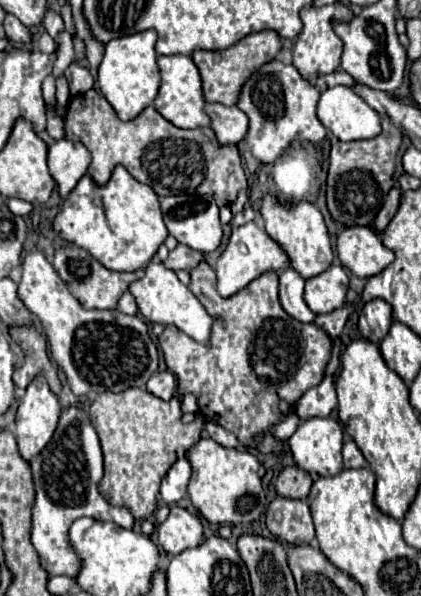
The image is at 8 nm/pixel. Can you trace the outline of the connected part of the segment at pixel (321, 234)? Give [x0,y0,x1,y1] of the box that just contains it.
[260,194,332,278]

